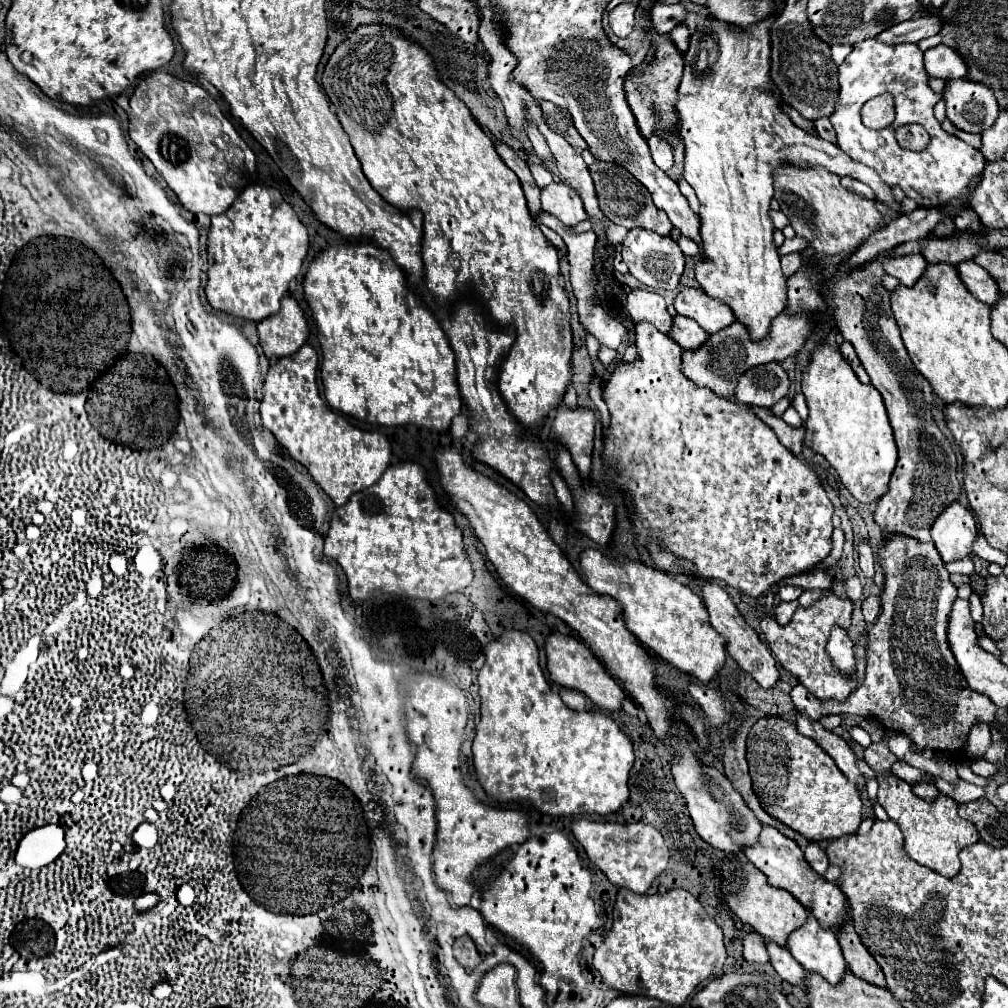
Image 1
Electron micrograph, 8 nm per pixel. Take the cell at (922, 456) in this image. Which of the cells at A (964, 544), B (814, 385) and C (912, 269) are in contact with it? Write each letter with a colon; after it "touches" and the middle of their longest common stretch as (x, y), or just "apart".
A: touches (938, 516)
B: touches (892, 435)
C: touches (896, 255)

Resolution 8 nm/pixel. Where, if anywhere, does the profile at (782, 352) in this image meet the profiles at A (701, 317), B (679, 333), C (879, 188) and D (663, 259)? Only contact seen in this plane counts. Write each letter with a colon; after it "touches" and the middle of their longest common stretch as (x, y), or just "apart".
A: touches (722, 328)
B: touches (697, 347)
C: touches (766, 336)
D: apart

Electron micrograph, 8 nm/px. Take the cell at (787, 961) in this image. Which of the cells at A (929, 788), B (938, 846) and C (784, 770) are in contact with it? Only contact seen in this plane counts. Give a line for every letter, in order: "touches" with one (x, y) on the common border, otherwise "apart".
A: apart
B: apart
C: apart

